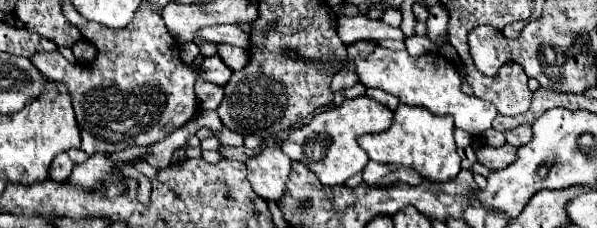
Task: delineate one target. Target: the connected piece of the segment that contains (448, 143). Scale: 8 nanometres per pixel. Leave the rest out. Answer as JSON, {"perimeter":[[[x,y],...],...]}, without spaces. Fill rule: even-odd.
{"perimeter":[[[400,104],[394,112],[394,124],[386,132],[364,134],[358,144],[374,162],[406,166],[416,170],[426,180],[448,182],[460,172],[460,156],[456,154],[452,132],[454,124],[448,116],[432,116],[432,112],[424,112],[424,108],[408,108],[408,104]]]}

